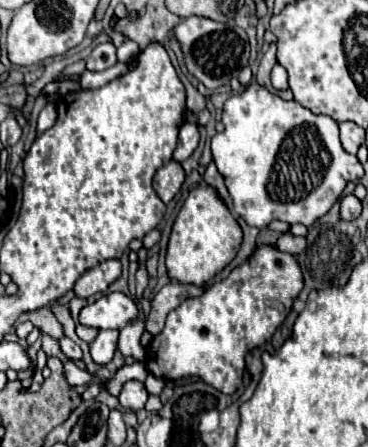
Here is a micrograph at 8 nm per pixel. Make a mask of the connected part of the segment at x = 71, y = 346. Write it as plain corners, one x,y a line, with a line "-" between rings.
67,337
59,339
59,343
61,343
61,349
63,349
63,353
65,353
69,359
83,361
83,353
81,353
81,349
79,349
79,345
77,345
77,343
73,343
73,341
71,341
71,339
67,339

